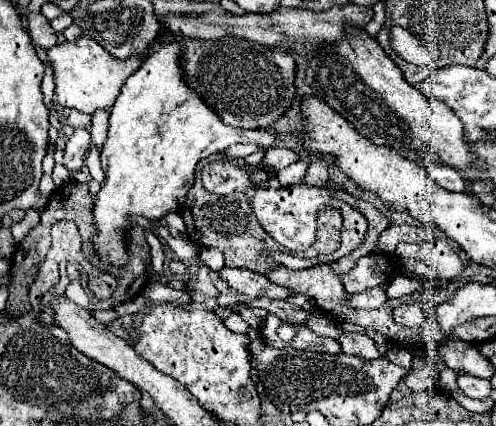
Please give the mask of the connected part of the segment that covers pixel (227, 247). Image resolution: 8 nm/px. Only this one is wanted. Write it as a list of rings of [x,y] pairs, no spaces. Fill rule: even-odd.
[[[220,153],[200,160],[196,166],[194,185],[186,195],[186,203],[180,207],[180,215],[186,223],[186,235],[198,247],[220,249],[226,257],[228,267],[246,267],[250,271],[266,275],[268,271],[280,267],[280,263],[273,261],[268,253],[283,252],[283,246],[262,229],[262,225],[258,223],[258,219],[252,211],[252,205],[248,205],[248,197],[244,193],[214,195],[202,187],[202,167],[216,160],[222,160]]]

